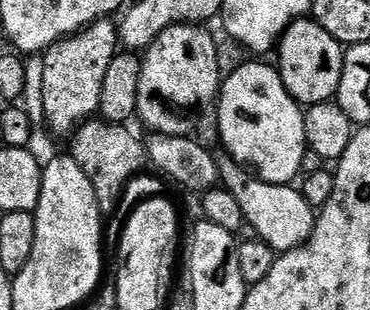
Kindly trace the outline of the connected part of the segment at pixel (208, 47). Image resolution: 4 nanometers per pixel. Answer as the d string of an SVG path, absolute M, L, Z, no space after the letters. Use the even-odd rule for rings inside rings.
M177 24L164 34L149 41L146 56L141 57L140 90L138 91L137 119L143 120L156 134L190 134L193 128L215 111L218 94L222 91L224 71L218 65L218 44L206 33L205 27L196 24Z

